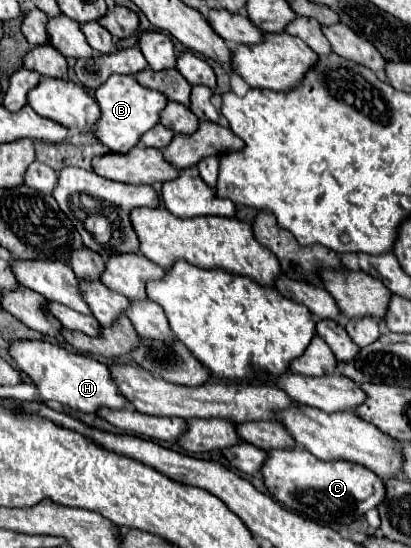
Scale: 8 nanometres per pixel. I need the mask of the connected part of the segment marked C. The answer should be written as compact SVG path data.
M301 446L291 450L267 450L267 464L261 468L263 484L287 510L303 512L319 524L351 524L383 500L383 480L369 468L347 460L319 460Z

